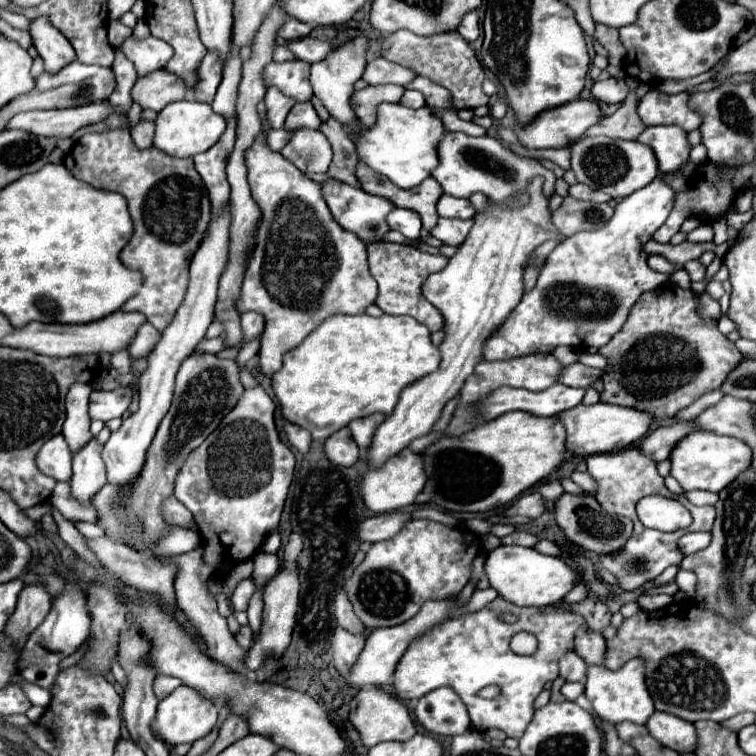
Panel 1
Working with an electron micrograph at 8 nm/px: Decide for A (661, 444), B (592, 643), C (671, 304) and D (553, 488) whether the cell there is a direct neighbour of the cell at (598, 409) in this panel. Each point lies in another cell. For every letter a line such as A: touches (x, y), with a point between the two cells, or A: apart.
A: touches (644, 436)
B: apart
C: touches (630, 407)
D: apart

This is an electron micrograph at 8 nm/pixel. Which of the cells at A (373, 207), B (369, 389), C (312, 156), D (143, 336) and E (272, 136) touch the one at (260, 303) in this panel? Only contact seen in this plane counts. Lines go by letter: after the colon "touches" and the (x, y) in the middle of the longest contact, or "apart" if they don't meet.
A: touches (335, 219)
B: touches (311, 332)
C: touches (292, 163)
D: apart
E: touches (269, 147)

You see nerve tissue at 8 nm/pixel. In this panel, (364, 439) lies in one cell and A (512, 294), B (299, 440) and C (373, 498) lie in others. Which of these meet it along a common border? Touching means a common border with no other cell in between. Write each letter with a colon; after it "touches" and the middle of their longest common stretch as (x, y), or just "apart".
A: touches (375, 432)
B: apart
C: apart

